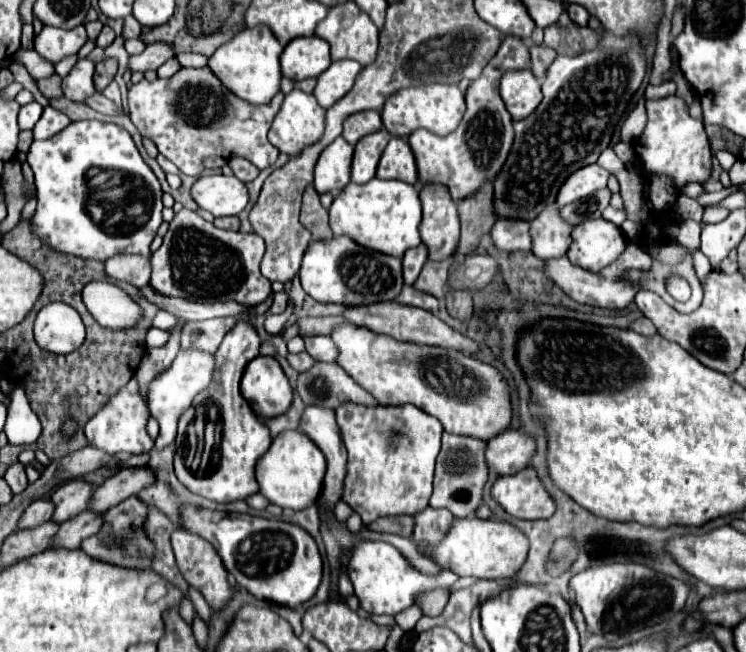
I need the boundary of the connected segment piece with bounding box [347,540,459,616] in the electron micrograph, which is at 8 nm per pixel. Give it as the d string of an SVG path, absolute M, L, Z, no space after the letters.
M361 542L353 548L349 564L347 564L347 576L355 588L355 596L359 598L359 604L369 614L389 614L395 616L397 612L409 608L413 604L413 598L417 592L423 590L437 590L437 588L449 588L457 582L457 574L443 570L439 576L427 576L415 570L397 548L393 548L387 542Z

